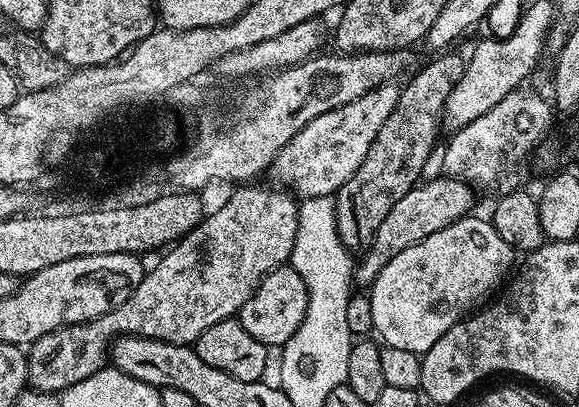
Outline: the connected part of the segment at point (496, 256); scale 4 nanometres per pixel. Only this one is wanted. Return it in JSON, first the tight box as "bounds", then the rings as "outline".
{"bounds":[370,217,513,356],"outline":[[[476,217],[460,218],[454,224],[442,228],[442,232],[426,236],[426,240],[406,248],[406,252],[398,252],[398,256],[394,256],[394,260],[390,260],[390,264],[386,264],[382,272],[378,272],[370,287],[374,308],[372,329],[377,335],[380,333],[379,341],[383,345],[402,348],[406,352],[423,356],[430,348],[434,348],[434,344],[438,344],[438,340],[442,340],[442,336],[446,336],[446,332],[454,323],[473,313],[489,297],[487,294],[509,277],[513,269],[512,246],[506,244],[502,236],[498,236],[491,221],[484,219],[483,222]]]}

